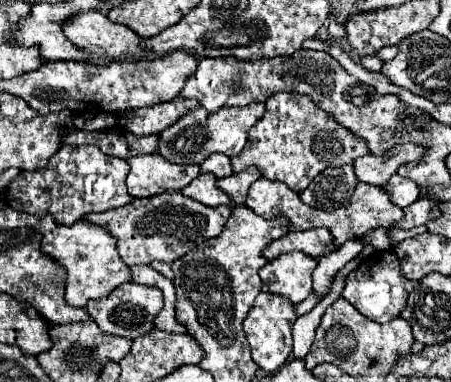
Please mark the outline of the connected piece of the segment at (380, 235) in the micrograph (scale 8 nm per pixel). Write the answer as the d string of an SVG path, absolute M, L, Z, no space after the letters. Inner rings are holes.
M385 227L371 229L371 231L367 231L361 239L367 239L367 243L369 243L369 241L373 241L373 245L375 245L375 249L377 249L377 251L379 251L379 249L389 249L389 247L391 247L389 237L387 237L387 229L385 229Z

